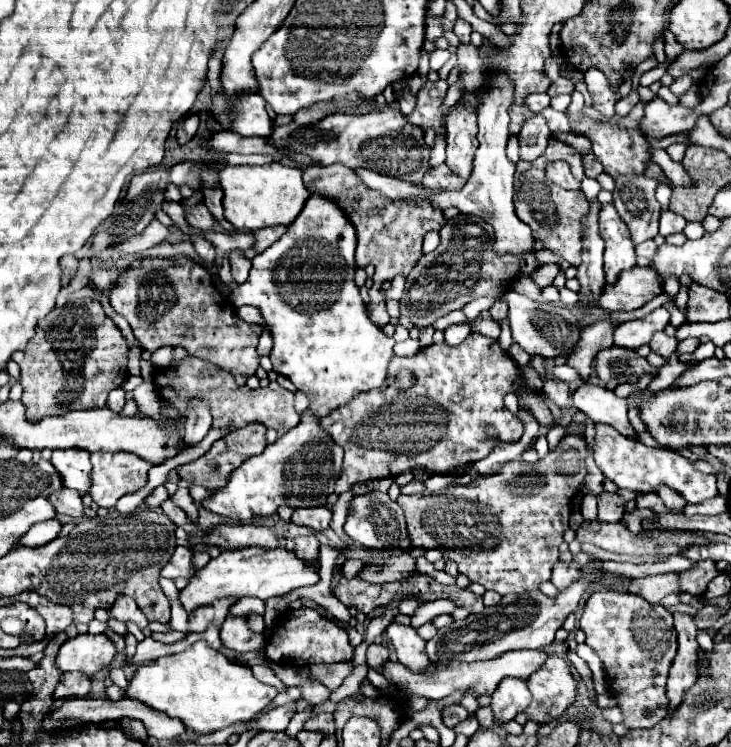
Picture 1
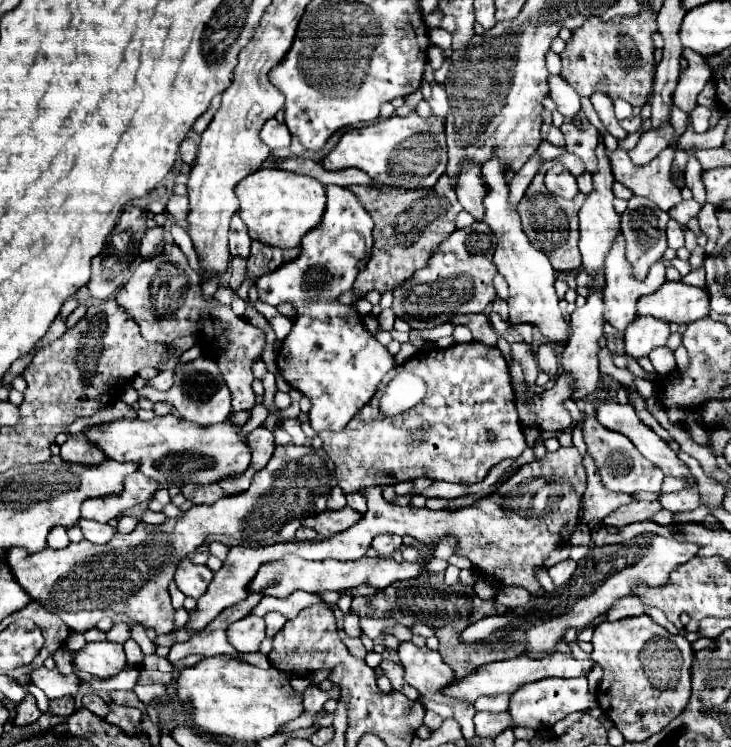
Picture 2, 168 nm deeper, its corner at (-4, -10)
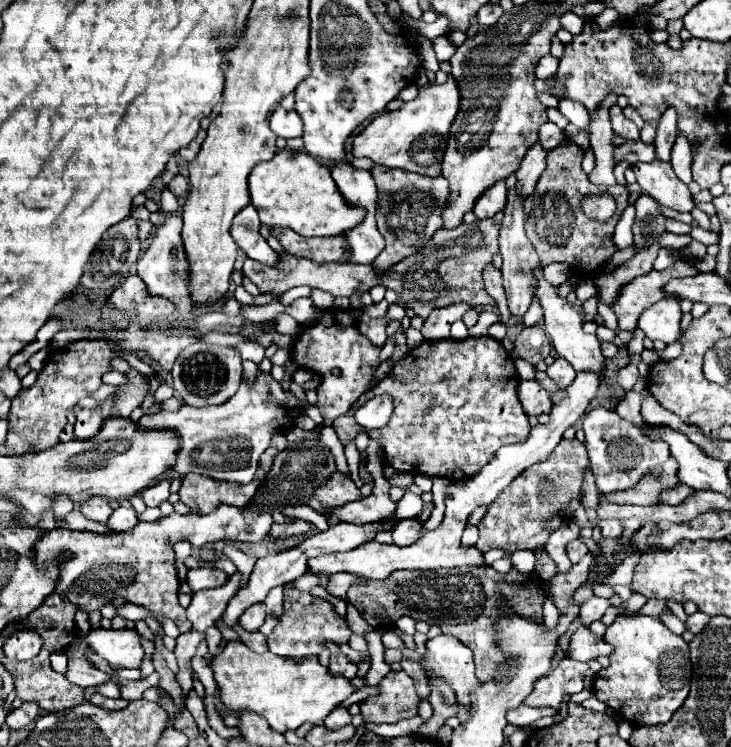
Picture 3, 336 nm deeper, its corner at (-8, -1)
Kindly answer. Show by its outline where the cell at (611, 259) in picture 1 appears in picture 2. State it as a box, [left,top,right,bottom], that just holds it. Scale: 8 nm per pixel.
[604,234,664,332]

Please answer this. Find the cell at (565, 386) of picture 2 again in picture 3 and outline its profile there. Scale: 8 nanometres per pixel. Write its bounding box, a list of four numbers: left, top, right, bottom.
[518,381,552,417]

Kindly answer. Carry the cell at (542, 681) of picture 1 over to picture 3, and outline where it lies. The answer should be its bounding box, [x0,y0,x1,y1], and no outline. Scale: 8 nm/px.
[526,657,586,707]

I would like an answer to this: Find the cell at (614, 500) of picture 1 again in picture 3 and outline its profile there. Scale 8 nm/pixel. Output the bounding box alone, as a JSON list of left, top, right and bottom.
[660,485,694,505]

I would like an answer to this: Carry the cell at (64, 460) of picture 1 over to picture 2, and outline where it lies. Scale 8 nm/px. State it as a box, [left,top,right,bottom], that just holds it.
[60,434,104,466]

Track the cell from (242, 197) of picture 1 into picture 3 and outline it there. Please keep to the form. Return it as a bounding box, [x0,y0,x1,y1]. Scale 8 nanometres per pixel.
[248,149,366,237]

